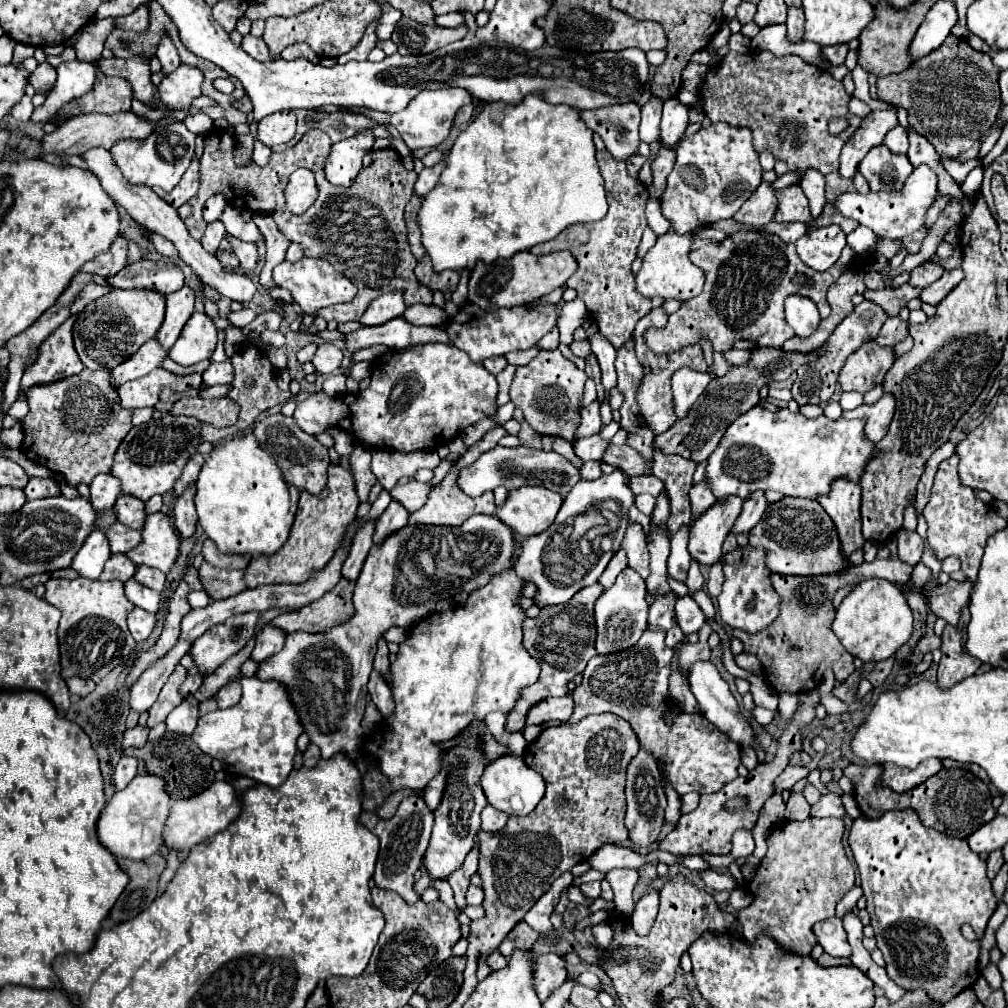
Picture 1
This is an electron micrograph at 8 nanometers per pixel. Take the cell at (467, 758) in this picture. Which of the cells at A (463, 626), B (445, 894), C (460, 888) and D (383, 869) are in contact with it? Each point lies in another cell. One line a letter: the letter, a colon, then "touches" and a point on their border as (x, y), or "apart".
A: touches (440, 759)
B: touches (439, 879)
C: touches (462, 864)
D: touches (429, 838)

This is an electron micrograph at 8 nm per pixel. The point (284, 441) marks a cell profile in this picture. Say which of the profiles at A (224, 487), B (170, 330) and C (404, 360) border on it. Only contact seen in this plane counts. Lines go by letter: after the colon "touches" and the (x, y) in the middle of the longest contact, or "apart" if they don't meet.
A: touches (275, 462)
B: apart
C: touches (302, 428)

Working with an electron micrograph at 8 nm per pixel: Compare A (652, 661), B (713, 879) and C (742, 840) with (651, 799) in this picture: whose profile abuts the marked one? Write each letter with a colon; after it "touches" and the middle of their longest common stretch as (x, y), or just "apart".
A: touches (655, 760)
B: apart
C: apart

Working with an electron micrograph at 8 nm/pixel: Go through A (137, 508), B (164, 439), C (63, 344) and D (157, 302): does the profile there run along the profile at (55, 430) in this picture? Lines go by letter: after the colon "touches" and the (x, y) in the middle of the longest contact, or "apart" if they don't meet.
A: apart
B: touches (117, 448)
C: touches (53, 381)
D: touches (97, 369)

